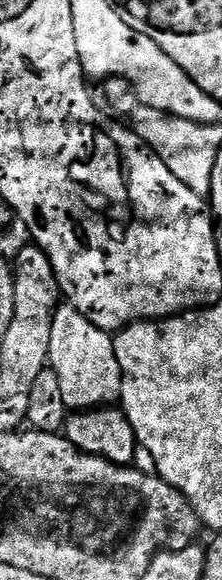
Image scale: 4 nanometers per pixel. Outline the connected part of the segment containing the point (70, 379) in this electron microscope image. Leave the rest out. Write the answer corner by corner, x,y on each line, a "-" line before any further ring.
69,304
59,305
53,316
48,362
60,378
60,390
69,411
109,407
121,399
123,376
111,333
100,330

